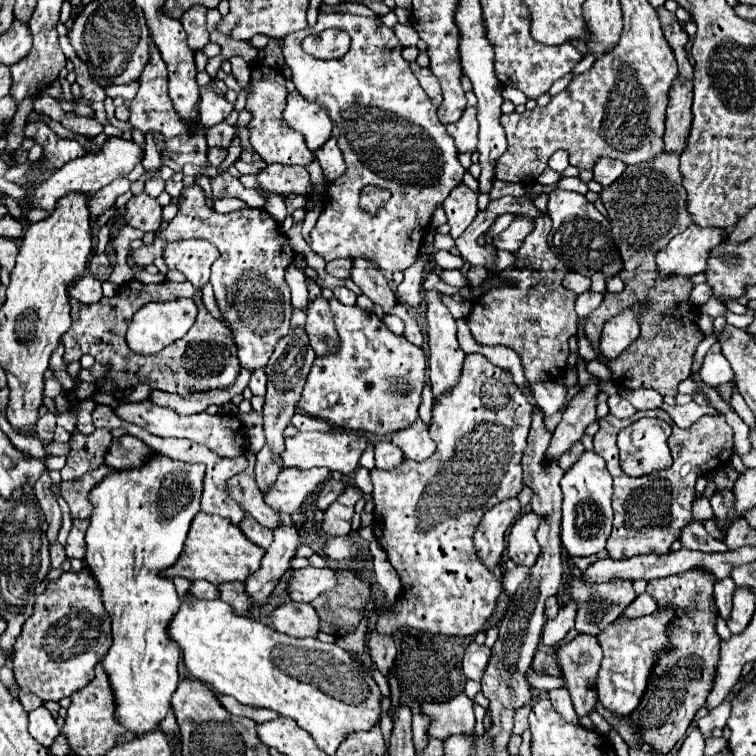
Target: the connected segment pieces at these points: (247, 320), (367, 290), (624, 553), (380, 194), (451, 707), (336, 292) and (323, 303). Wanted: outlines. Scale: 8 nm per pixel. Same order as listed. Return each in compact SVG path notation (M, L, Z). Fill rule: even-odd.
M192 184L178 196L178 214L168 222L168 226L156 232L152 244L146 244L130 254L132 262L140 268L146 268L154 264L156 258L162 258L168 244L188 238L208 240L220 250L220 258L212 264L210 274L210 284L214 286L218 306L234 334L240 364L248 370L264 368L274 352L276 340L286 336L290 328L292 304L284 270L292 264L294 252L286 234L280 230L280 224L262 208L218 214L206 204L204 190L198 184Z
M354 260L354 272L350 278L352 282L356 282L362 294L366 294L374 304L384 310L384 314L390 314L398 306L398 300L390 290L386 278L374 264L368 264L368 260Z
M664 410L636 412L628 420L608 414L600 418L598 424L600 430L594 434L594 452L606 460L608 470L614 478L614 496L612 496L614 526L606 544L610 558L624 560L644 552L654 552L654 554L668 552L670 544L680 534L680 528L692 520L692 502L696 500L696 490L694 490L696 478L704 476L706 472L716 472L730 464L730 458L734 454L734 430L730 428L722 412L702 416L688 430L678 428L670 418L670 414ZM642 416L656 416L672 426L672 436L668 439L668 445L672 450L674 464L668 470L652 472L646 478L630 478L620 470L616 436L624 426L628 426L628 422L636 422Z
M366 186L362 190L362 196L360 196L360 208L374 216L390 198L390 192L386 192L384 188L378 188L378 186Z
M458 694L448 702L426 702L422 712L432 716L434 722L428 728L432 738L448 738L454 734L472 734L474 732L474 702L466 694Z
M344 286L335 287L332 292L333 295L342 302L342 304L350 304L350 306L352 306L352 304L356 304L357 296L348 288Z
M318 296L310 306L306 328L308 328L310 346L318 356L328 356L330 352L334 354L338 350L340 336L336 332L328 300L324 300L322 296Z

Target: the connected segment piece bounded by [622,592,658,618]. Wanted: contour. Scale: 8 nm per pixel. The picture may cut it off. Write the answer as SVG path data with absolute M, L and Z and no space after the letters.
M646 592L636 596L634 602L628 604L628 608L622 612L622 616L628 616L628 618L638 618L638 616L644 616L644 614L652 614L656 610L656 602L652 600L652 596L648 596Z

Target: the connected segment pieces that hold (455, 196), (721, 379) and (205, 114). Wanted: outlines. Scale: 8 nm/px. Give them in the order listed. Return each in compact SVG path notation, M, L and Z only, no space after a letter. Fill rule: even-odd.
M460 184L444 200L442 208L448 216L448 224L452 228L450 230L452 238L458 238L476 218L476 214L478 214L476 198L478 198L478 194L474 190L470 190L466 184Z
M708 352L704 356L702 368L700 368L700 376L702 376L704 384L718 386L718 384L730 382L734 378L734 372L732 372L732 368L730 368L730 364L728 364L728 360L726 360L724 354Z
M202 88L202 92L200 92L200 122L204 128L220 124L232 112L232 108L234 106L224 96L220 96L208 88Z

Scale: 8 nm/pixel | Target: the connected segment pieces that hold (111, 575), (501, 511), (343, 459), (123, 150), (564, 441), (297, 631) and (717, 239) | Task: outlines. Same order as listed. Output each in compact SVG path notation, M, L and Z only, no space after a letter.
M156 454L142 468L112 472L90 494L94 512L86 532L84 562L102 588L102 602L112 618L114 638L102 666L116 692L116 718L136 734L158 726L180 682L180 650L166 634L180 596L164 570L184 550L190 524L200 512L202 480L204 464L188 464Z
M506 498L494 508L490 508L476 532L476 552L480 552L480 558L490 568L502 560L504 554L504 534L514 524L514 520L520 516L522 506L518 498Z
M330 430L330 432L298 432L292 438L286 438L286 450L282 454L284 466L296 466L296 468L314 468L314 466L326 466L328 470L340 470L344 474L350 474L358 468L358 460L362 452L368 446L366 436L358 436L346 430Z
M110 136L104 142L100 152L86 152L84 156L66 162L60 170L52 172L40 186L36 186L28 198L28 208L52 212L52 208L56 208L58 196L64 196L70 190L74 190L74 192L96 192L96 190L108 186L110 182L114 182L116 178L126 178L134 170L134 166L142 162L142 158L144 158L144 148L140 144L136 144L134 140Z
M592 382L582 388L582 394L576 394L570 400L568 410L564 410L560 424L552 434L546 460L558 462L560 456L568 452L568 448L584 436L586 426L596 420L596 394L598 394L598 388Z
M286 602L278 606L272 614L272 622L278 632L294 638L316 638L320 632L320 616L314 606L306 602Z
M690 224L682 234L670 240L670 244L656 254L658 270L662 274L694 276L706 270L708 256L726 240L724 228Z

